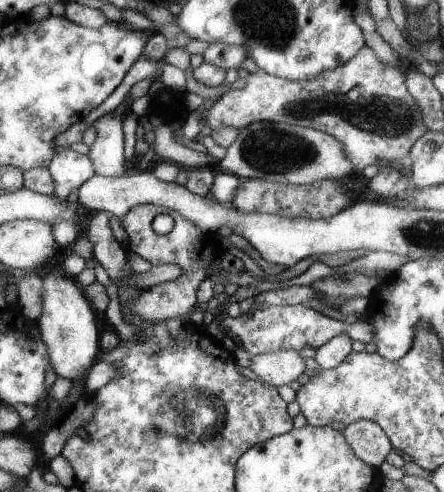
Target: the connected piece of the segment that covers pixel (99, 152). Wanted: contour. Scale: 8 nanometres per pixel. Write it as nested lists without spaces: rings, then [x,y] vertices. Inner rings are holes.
[[[112,113],[103,114],[94,121],[96,140],[90,145],[88,157],[95,165],[95,173],[102,176],[119,177],[125,174],[123,152],[123,117]]]

